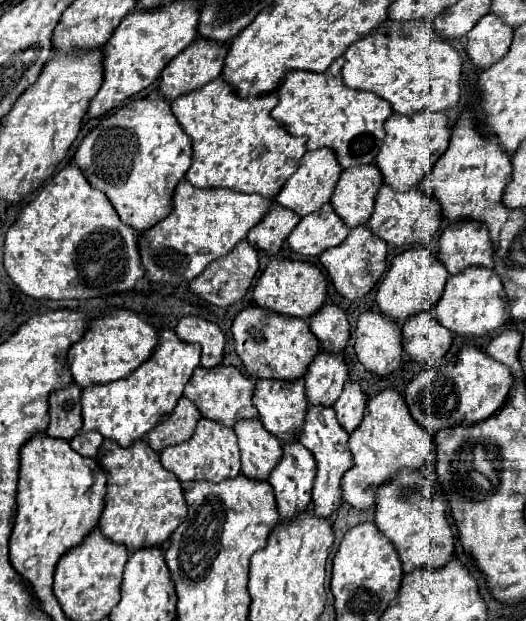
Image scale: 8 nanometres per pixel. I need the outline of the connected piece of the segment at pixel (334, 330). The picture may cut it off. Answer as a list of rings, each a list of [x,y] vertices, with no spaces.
[[[324,304],[312,318],[310,330],[318,338],[324,352],[342,352],[350,340],[350,326],[346,314],[336,304]]]

